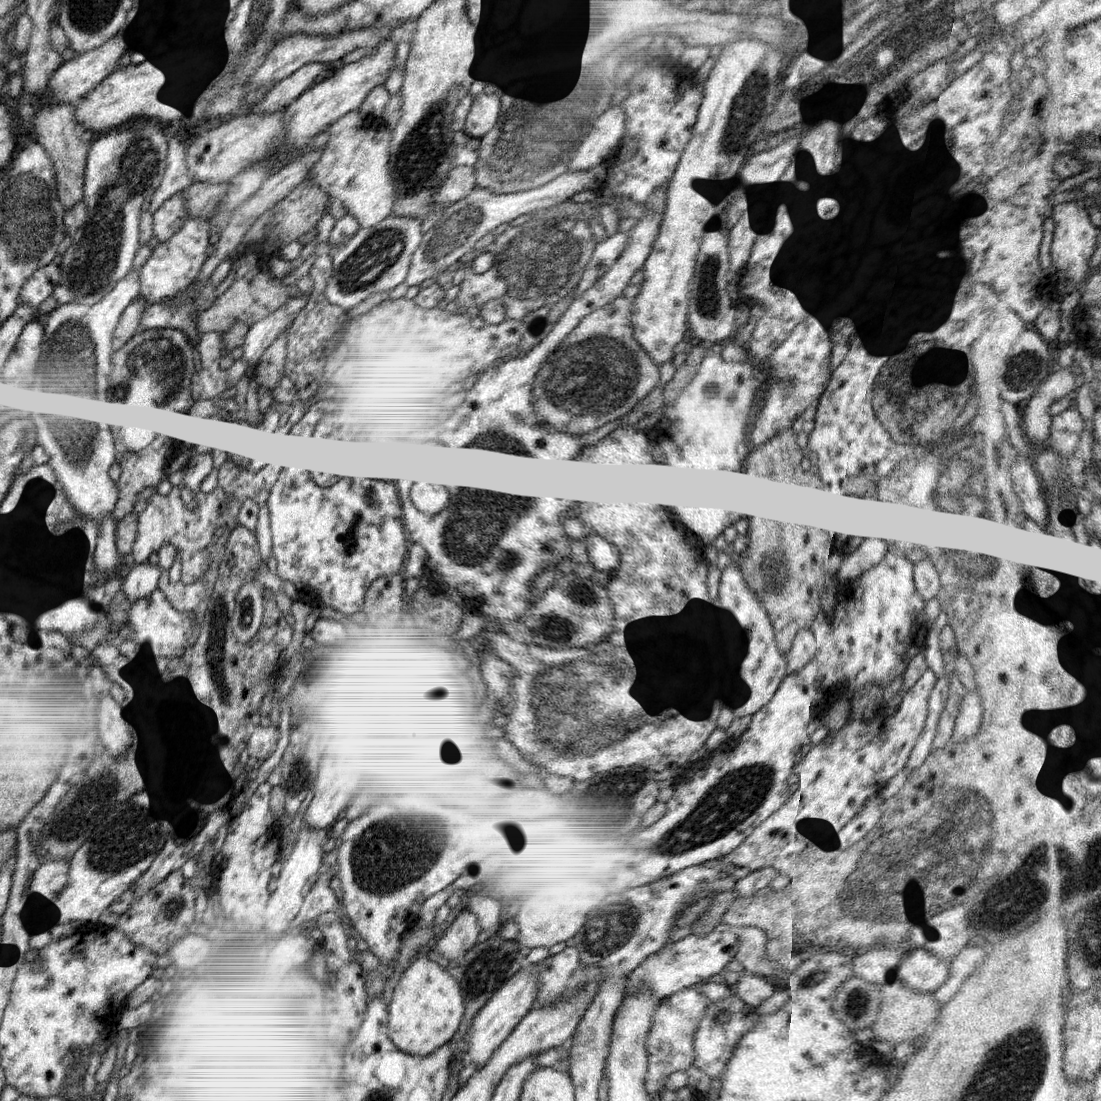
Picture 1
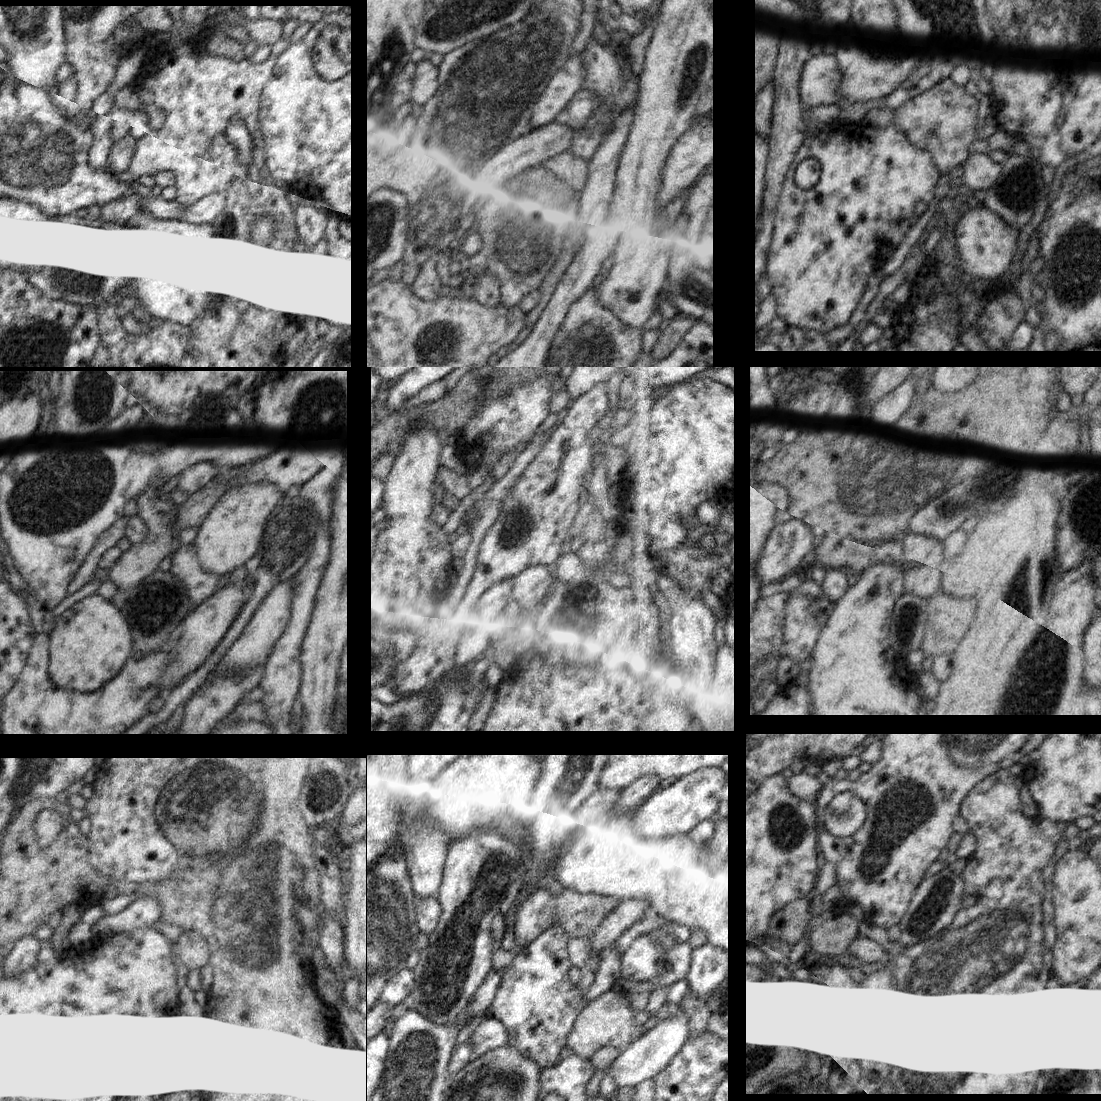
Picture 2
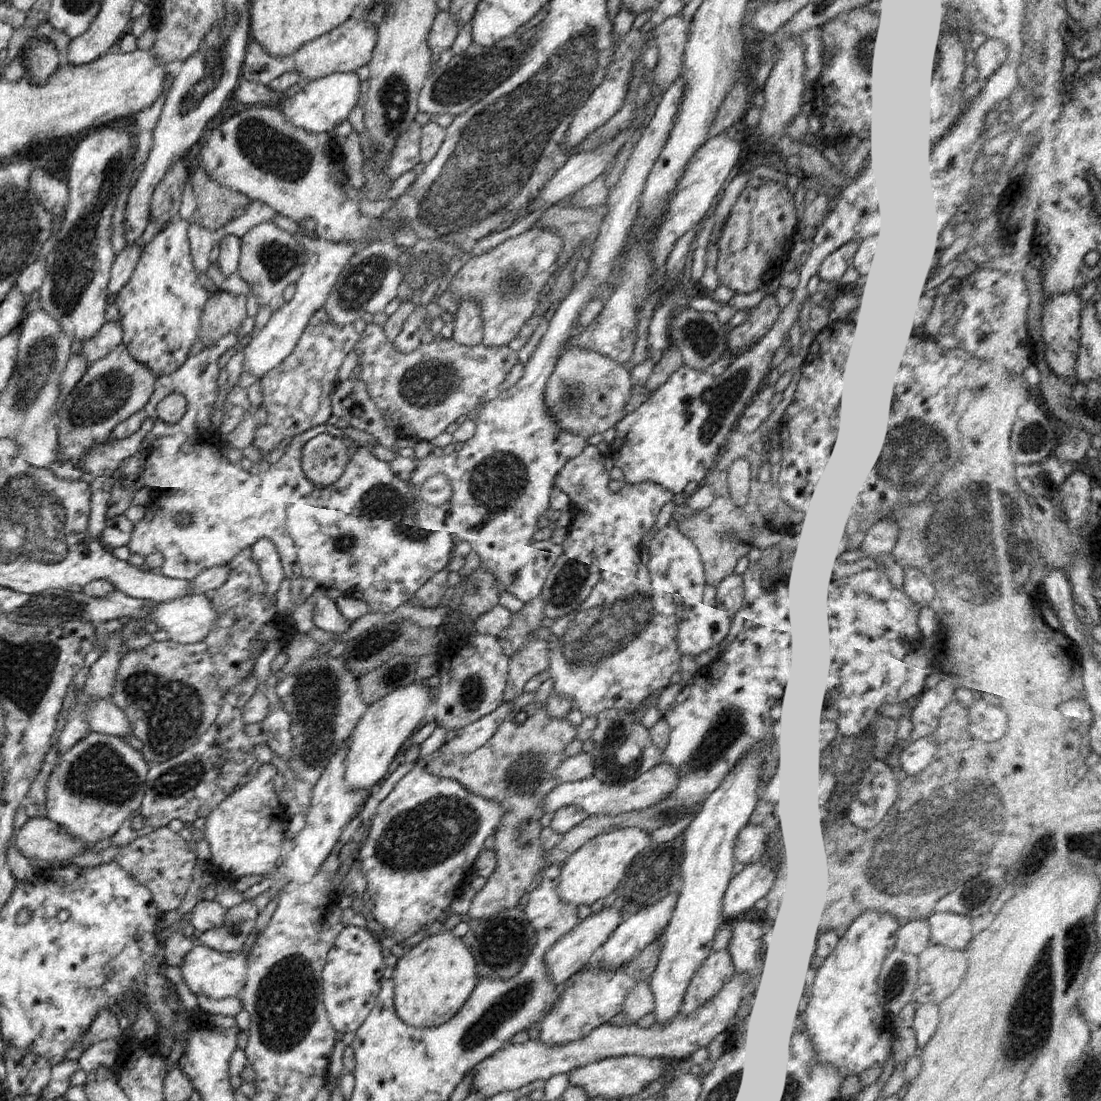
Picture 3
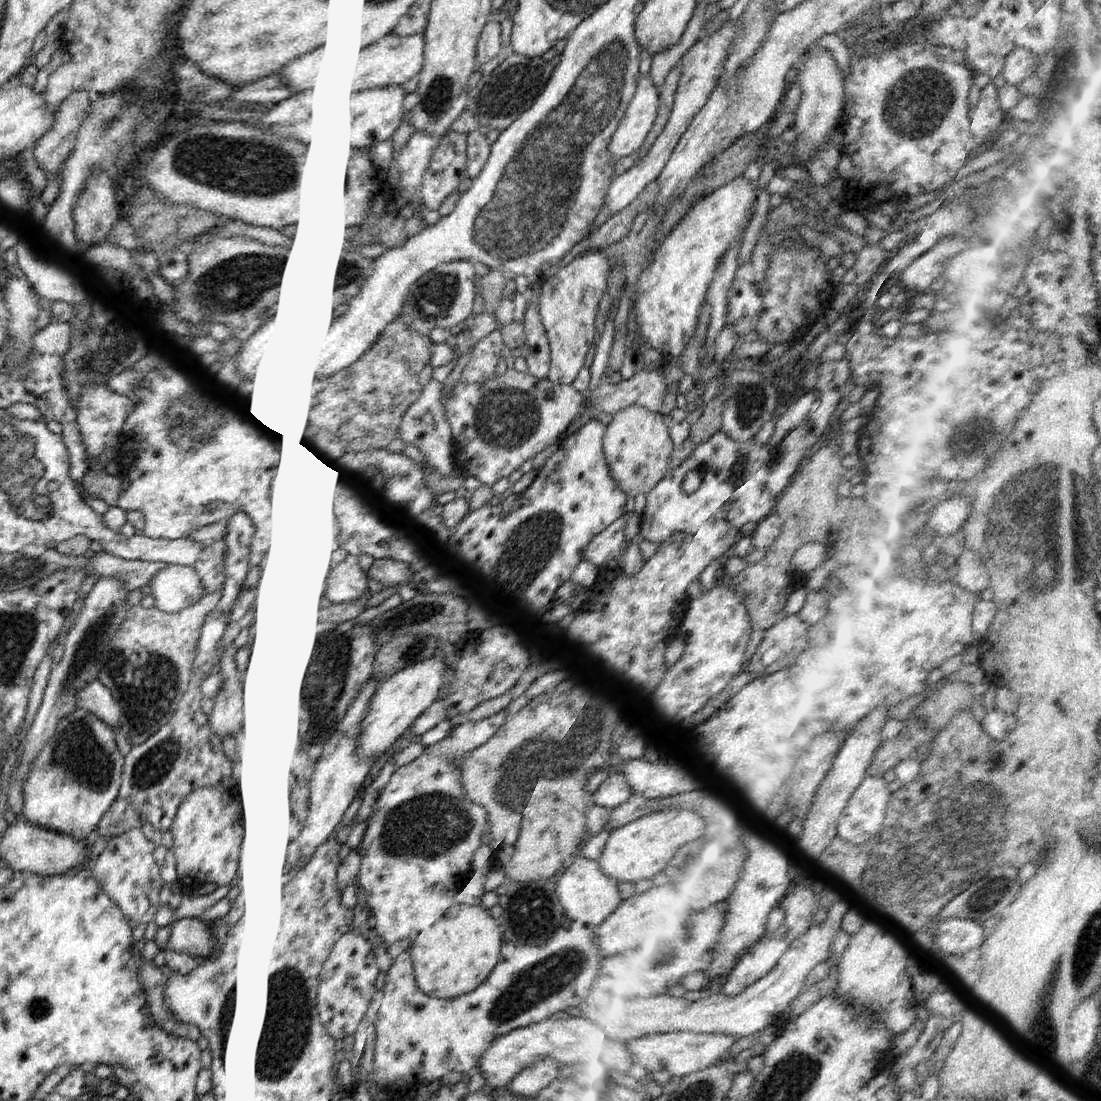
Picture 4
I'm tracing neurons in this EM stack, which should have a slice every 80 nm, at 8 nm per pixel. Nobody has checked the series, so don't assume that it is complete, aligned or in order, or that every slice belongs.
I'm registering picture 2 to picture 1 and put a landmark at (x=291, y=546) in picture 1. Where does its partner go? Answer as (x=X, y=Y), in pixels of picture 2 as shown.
(x=289, y=143)

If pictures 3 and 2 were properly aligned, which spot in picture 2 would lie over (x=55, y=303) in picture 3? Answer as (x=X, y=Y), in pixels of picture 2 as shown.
(x=427, y=1007)

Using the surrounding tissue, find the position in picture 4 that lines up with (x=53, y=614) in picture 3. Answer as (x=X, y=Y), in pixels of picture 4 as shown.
(x=35, y=576)

